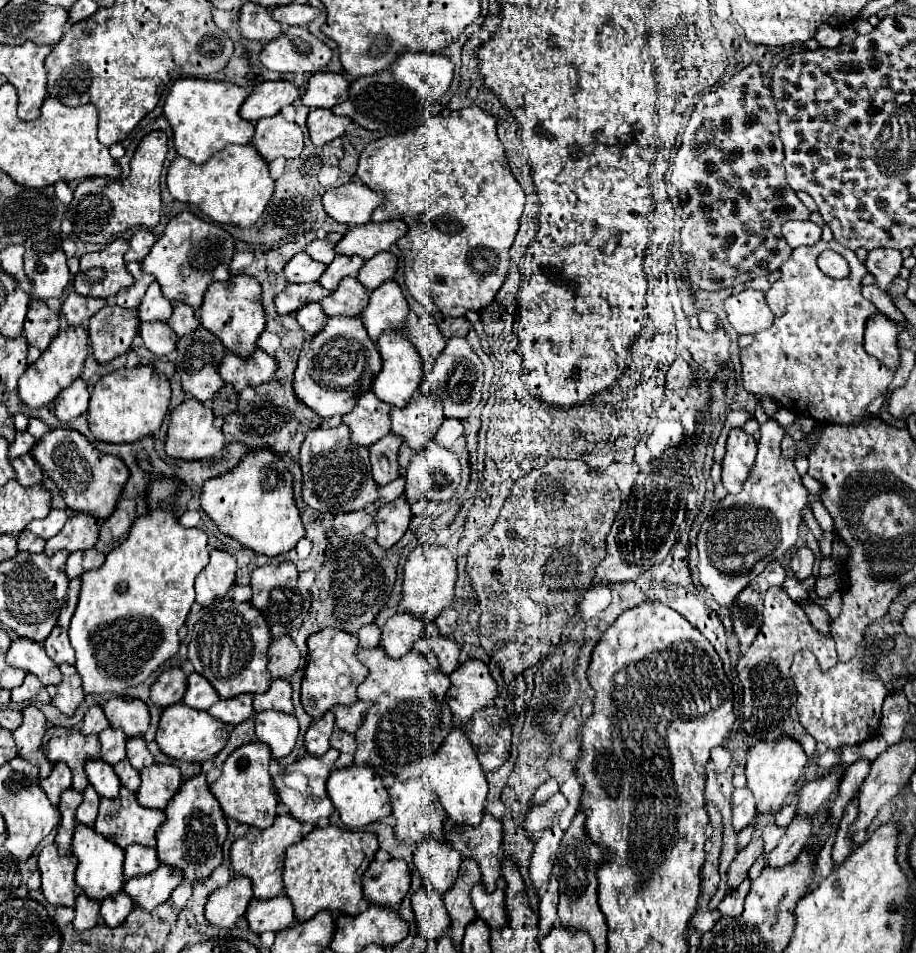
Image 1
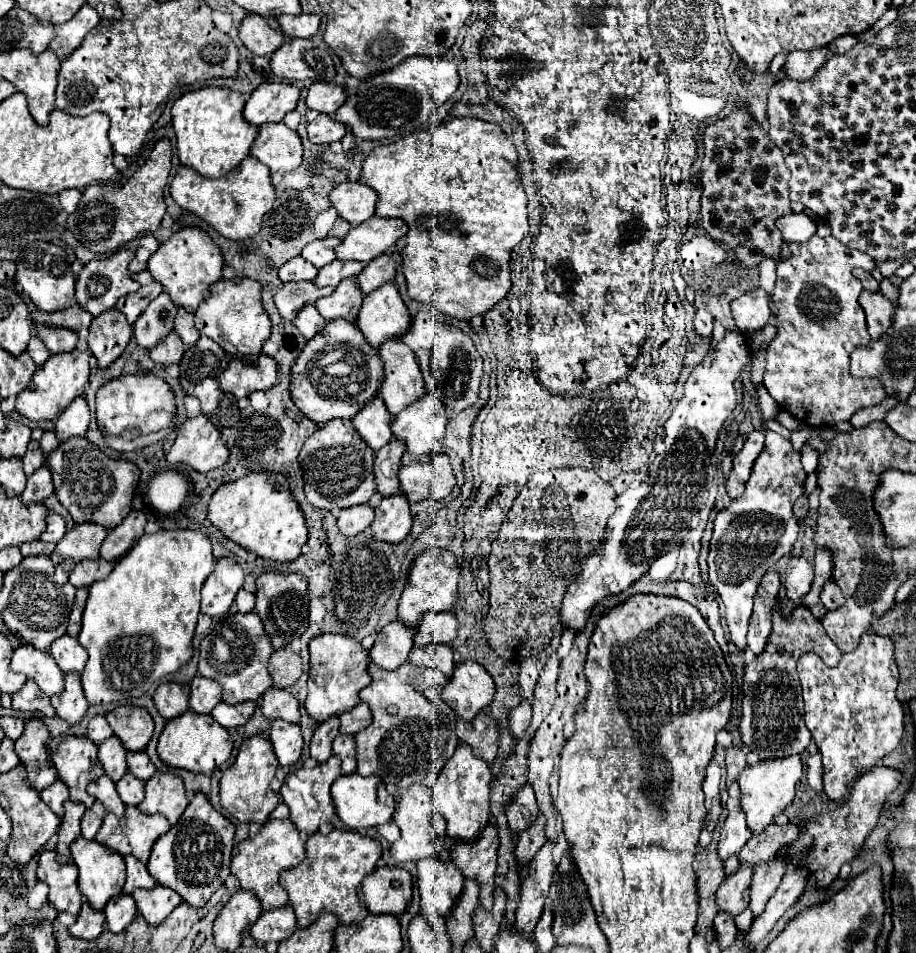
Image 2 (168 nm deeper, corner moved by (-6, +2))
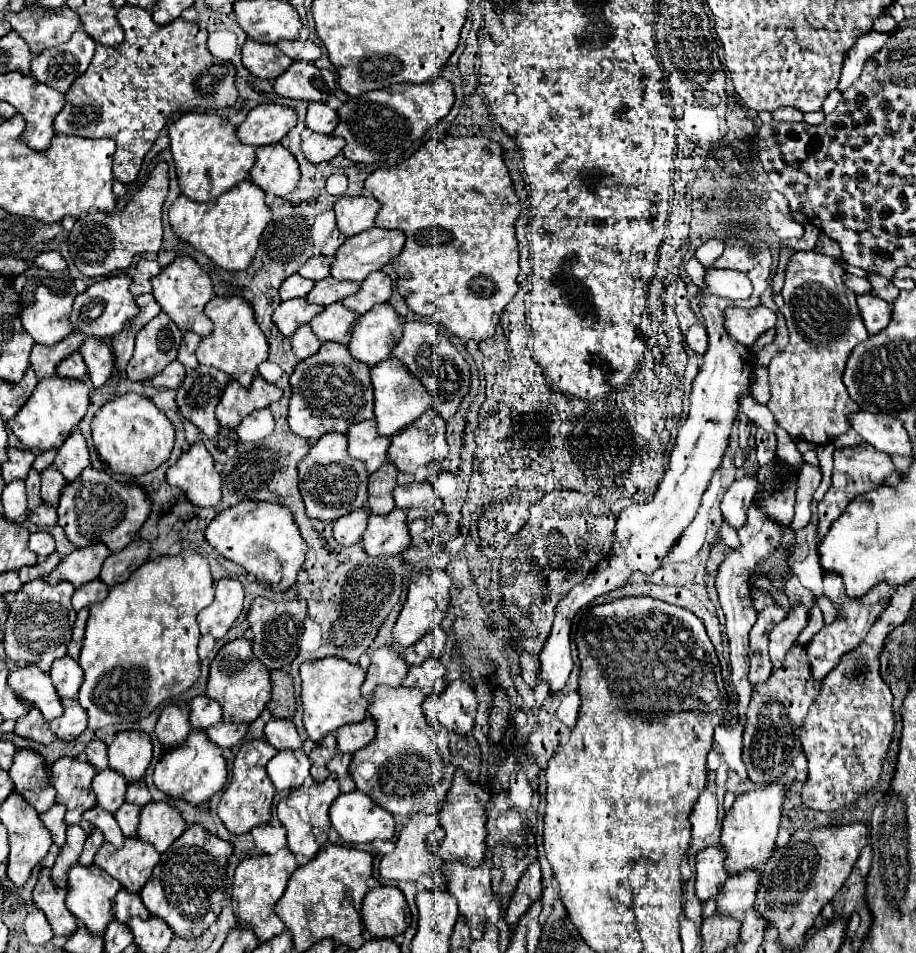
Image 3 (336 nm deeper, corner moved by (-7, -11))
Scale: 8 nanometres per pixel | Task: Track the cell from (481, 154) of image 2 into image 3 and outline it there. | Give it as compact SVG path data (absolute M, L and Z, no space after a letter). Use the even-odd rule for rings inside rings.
M432 138L402 164L380 168L364 182L366 192L382 204L376 226L396 228L406 234L406 244L398 264L394 264L400 296L412 312L434 320L434 324L444 326L462 340L480 342L490 338L502 310L518 290L516 222L520 218L520 204L504 164L504 154L504 148L488 138Z

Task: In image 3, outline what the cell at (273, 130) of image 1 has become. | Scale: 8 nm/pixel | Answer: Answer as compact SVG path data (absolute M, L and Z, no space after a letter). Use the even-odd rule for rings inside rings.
M280 142L260 146L256 150L256 164L250 170L250 180L264 192L286 196L296 188L300 180L298 162L294 154L290 154L290 150Z

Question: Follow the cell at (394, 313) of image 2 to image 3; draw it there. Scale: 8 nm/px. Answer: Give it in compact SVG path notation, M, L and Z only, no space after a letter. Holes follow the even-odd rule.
M382 302L358 318L348 348L356 360L374 366L392 356L398 338L402 338L400 316L388 302Z

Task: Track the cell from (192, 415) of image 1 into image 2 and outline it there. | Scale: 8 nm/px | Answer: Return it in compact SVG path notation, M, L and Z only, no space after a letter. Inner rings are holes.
M205 415L187 419L167 453L169 463L187 463L199 473L207 473L227 463L229 449L221 443L221 433Z

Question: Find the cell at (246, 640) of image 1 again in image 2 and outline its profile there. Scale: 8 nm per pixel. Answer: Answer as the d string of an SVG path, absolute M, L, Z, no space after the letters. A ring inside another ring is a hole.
M237 613L237 615L225 615L219 621L215 621L213 631L201 641L201 653L199 653L199 673L207 679L217 681L223 687L223 701L211 711L211 717L225 729L241 727L249 721L249 717L255 711L257 699L271 687L271 675L267 671L269 657L273 653L273 647L269 645L269 637L263 633L261 621L257 621L257 613Z

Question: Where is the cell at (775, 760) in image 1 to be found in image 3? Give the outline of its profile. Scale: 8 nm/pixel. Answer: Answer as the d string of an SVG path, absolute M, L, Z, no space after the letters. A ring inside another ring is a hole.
M768 784L758 790L744 792L736 798L732 808L726 812L722 822L720 844L726 848L726 868L730 874L736 874L746 868L758 868L766 862L770 852L776 848L776 836L782 818L782 806L786 802L786 788L780 784Z

